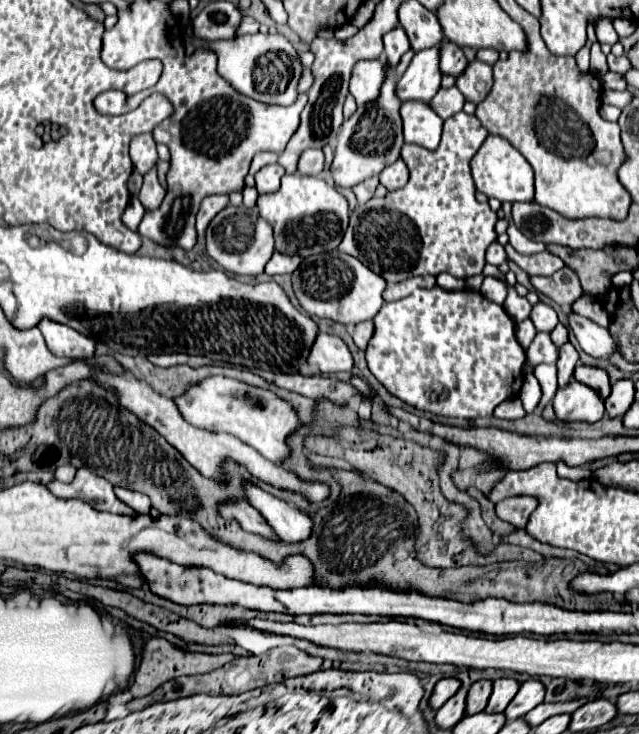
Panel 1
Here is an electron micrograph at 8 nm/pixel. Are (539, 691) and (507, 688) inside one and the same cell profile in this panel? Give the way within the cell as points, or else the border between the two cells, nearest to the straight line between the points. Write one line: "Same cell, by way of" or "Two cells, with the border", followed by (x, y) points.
Two cells, with the border (504, 713), (505, 708), (508, 708), (509, 702), (511, 702), (511, 700), (513, 700), (513, 698), (517, 695), (517, 692), (520, 688), (520, 684)

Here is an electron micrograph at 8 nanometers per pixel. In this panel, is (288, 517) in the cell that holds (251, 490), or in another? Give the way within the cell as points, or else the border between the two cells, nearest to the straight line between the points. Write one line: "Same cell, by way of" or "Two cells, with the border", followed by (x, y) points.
Same cell, by way of (270, 507)

